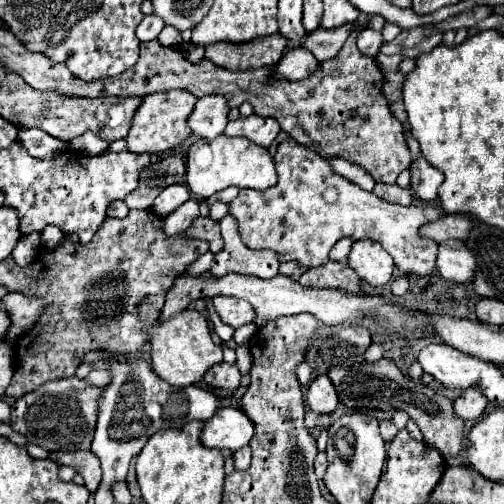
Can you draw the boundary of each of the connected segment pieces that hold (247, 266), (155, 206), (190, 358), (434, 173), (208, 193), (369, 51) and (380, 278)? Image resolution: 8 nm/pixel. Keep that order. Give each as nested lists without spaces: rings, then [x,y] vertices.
[[[226,215],[220,221],[222,237],[224,237],[224,249],[214,255],[212,269],[206,271],[208,277],[224,277],[228,273],[246,273],[260,279],[270,279],[272,275],[278,275],[280,263],[276,263],[276,255],[270,251],[252,251],[244,249],[244,243],[240,241],[240,235],[236,233],[236,223],[230,215]]]
[[[170,185],[166,187],[152,203],[152,211],[156,215],[170,215],[174,209],[178,209],[182,203],[186,203],[190,199],[190,191],[186,185]]]
[[[186,309],[172,317],[172,321],[156,321],[156,325],[146,325],[152,345],[152,369],[154,373],[170,385],[188,387],[198,383],[206,371],[222,363],[222,345],[216,345],[210,337],[208,321],[202,313]]]
[[[418,157],[414,161],[414,165],[410,167],[410,179],[412,179],[412,189],[414,189],[414,197],[422,199],[422,201],[434,201],[438,199],[438,187],[444,179],[444,175],[428,165],[428,161],[424,157]]]
[[[218,135],[216,139],[200,139],[190,147],[186,159],[186,179],[190,191],[198,199],[208,199],[226,187],[264,191],[278,183],[274,159],[268,153],[268,147],[256,145],[246,137],[242,139],[224,135]]]
[[[362,29],[362,33],[358,35],[358,49],[368,55],[368,57],[376,57],[378,55],[378,49],[382,45],[382,33],[374,31],[374,29]]]
[[[356,241],[348,253],[348,265],[368,285],[386,285],[394,271],[390,253],[376,241]]]

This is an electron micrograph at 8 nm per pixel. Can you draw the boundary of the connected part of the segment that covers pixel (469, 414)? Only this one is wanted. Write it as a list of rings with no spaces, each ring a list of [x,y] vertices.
[[[466,389],[464,393],[460,393],[460,397],[454,401],[454,411],[456,417],[464,419],[464,421],[476,421],[478,417],[482,417],[484,409],[488,407],[486,397],[480,393],[480,389]]]

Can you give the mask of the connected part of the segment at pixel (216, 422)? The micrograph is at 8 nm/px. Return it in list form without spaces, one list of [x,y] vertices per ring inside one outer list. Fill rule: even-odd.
[[[218,407],[214,417],[204,421],[200,443],[214,449],[230,449],[232,453],[250,443],[254,433],[252,421],[236,407]]]

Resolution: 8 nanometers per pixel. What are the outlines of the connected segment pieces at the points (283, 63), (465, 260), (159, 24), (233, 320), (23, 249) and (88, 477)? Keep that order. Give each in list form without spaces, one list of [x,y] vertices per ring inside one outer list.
[[[296,47],[284,53],[284,57],[280,59],[280,63],[276,65],[276,77],[286,79],[286,81],[298,81],[308,77],[308,73],[312,73],[312,69],[318,67],[316,57],[312,57],[310,51]]]
[[[444,241],[438,249],[438,271],[444,279],[452,279],[456,283],[472,281],[476,275],[478,263],[474,253],[462,241]]]
[[[146,15],[142,19],[142,23],[136,27],[136,37],[140,41],[154,41],[158,37],[158,33],[162,31],[164,21],[160,21],[160,17],[156,15]]]
[[[218,295],[212,301],[214,301],[214,307],[216,307],[220,319],[226,325],[234,327],[234,329],[238,329],[238,327],[242,327],[246,323],[252,323],[256,319],[254,307],[248,301],[244,301],[244,299],[234,299],[234,297]]]
[[[30,233],[30,235],[24,235],[18,245],[14,247],[12,251],[12,257],[18,259],[20,265],[28,265],[28,259],[34,259],[34,255],[38,253],[38,247],[40,247],[40,233]]]
[[[92,451],[54,453],[52,461],[56,461],[58,465],[70,465],[70,467],[74,467],[84,477],[88,491],[98,489],[100,479],[102,479],[102,469],[100,469],[100,459]]]

